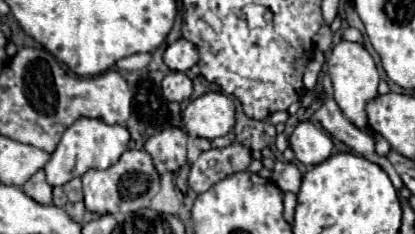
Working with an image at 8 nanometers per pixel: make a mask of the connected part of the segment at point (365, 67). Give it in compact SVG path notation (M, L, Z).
M342 39L338 45L334 45L332 55L326 65L328 65L328 75L330 75L332 87L334 87L334 101L342 109L344 117L348 121L352 121L358 129L368 129L364 105L372 97L378 95L378 79L380 79L372 55L360 43L350 43L350 41Z

